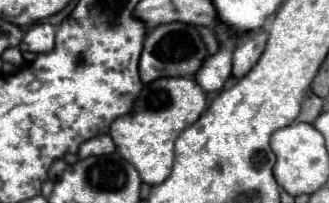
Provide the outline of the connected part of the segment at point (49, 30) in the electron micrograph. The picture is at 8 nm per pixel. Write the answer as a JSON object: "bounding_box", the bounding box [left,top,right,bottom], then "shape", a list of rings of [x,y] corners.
{"bounding_box":[19,24,55,52],"shape":[[[35,24],[27,30],[19,48],[23,52],[51,52],[55,48],[55,26],[51,24]]]}

